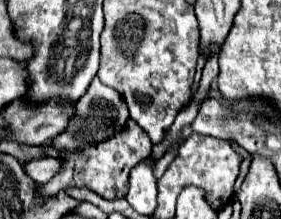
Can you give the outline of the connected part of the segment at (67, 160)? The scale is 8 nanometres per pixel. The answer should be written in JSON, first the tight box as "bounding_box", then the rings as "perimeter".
{"bounding_box":[41,118,153,200],"perimeter":[[[129,118],[127,126],[123,126],[123,130],[119,134],[113,134],[111,138],[107,138],[95,146],[85,146],[83,150],[73,150],[69,154],[61,154],[63,166],[51,182],[41,186],[41,196],[51,198],[51,194],[55,196],[57,192],[65,190],[67,186],[85,186],[107,200],[125,198],[131,168],[149,156],[151,146],[153,144],[151,144],[147,132],[143,128],[139,128],[139,124],[133,118]]]}

